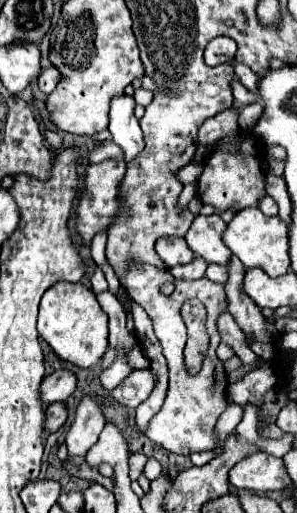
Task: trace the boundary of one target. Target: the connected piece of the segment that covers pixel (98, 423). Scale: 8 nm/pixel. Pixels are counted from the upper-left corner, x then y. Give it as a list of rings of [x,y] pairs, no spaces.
[[[84,397],[76,411],[76,419],[66,435],[68,457],[84,457],[88,449],[98,441],[98,435],[104,429],[104,423],[106,421],[98,401],[94,397]]]

